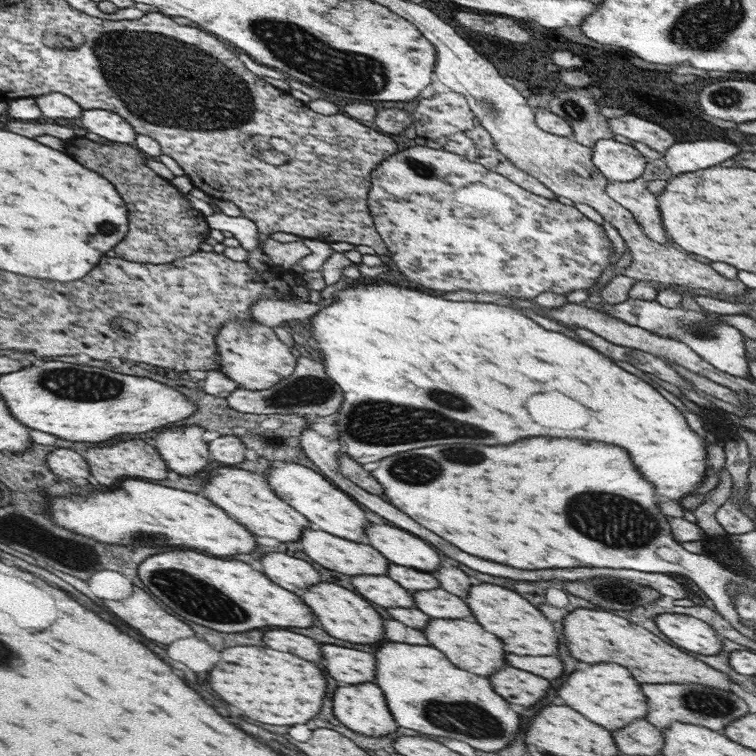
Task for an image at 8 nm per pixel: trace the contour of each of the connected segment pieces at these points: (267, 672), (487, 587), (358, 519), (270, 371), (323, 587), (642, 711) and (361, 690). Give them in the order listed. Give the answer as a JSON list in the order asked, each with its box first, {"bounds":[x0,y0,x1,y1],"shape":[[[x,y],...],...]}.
[{"bounds":[210,648,326,726],"shape":[[[258,648],[258,652],[264,650],[264,660],[266,664],[262,664],[258,670],[256,668],[246,668],[246,666],[238,666],[238,664],[218,664],[210,670],[210,686],[212,690],[226,702],[230,702],[232,706],[244,710],[244,714],[252,720],[264,722],[264,724],[272,724],[272,726],[292,726],[292,724],[306,724],[308,720],[312,720],[320,708],[322,708],[322,700],[326,696],[326,678],[322,674],[320,668],[316,668],[312,662],[306,662],[294,654],[284,654],[284,652],[276,652],[270,648]]]},{"bounds":[466,584,560,656],"shape":[[[478,584],[468,590],[466,604],[484,630],[502,638],[506,652],[520,656],[552,656],[560,644],[560,638],[554,632],[552,622],[548,622],[538,608],[534,608],[528,600],[524,600],[520,594],[512,590],[492,584]]]},{"bounds":[266,462,372,544],"shape":[[[280,462],[280,466],[268,466],[266,478],[272,482],[272,490],[284,498],[290,506],[296,506],[300,514],[304,514],[318,530],[328,530],[328,534],[346,538],[352,542],[369,544],[369,538],[366,536],[365,528],[372,522],[369,522],[364,510],[358,506],[358,503],[352,501],[349,494],[344,494],[332,482],[320,473],[319,470],[302,466],[300,463]]]},{"bounds":[216,320,296,390],"shape":[[[229,320],[216,334],[216,344],[219,348],[219,363],[221,364],[219,371],[235,380],[242,388],[248,390],[272,388],[283,378],[288,378],[295,372],[296,360],[290,354],[290,348],[278,340],[272,328],[257,321]]]},{"bounds":[300,582,384,644],"shape":[[[318,582],[316,586],[310,586],[308,590],[304,590],[300,598],[308,602],[320,626],[334,638],[356,642],[356,644],[378,644],[380,640],[384,640],[384,628],[382,628],[384,620],[380,618],[380,614],[372,608],[368,600],[354,594],[352,590],[346,590],[330,582]]]},{"bounds":[558,662,648,730],"shape":[[[612,662],[592,664],[584,670],[576,670],[568,674],[558,690],[558,696],[564,698],[566,706],[578,710],[590,722],[596,722],[606,730],[618,730],[636,718],[644,718],[648,712],[648,704],[638,682],[630,676],[630,672],[624,666]]]},{"bounds":[334,684,396,737],"shape":[[[376,684],[340,686],[334,694],[334,716],[354,732],[381,737],[396,730],[384,694]]]}]

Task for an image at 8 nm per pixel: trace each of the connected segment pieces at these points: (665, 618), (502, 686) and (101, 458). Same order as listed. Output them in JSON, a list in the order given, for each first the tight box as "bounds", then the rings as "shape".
[{"bounds":[654,613,722,656],"shape":[[[664,613],[654,617],[655,625],[668,642],[689,652],[713,656],[722,650],[717,632],[699,618],[683,614]]]},{"bounds":[490,666,548,706],"shape":[[[512,666],[500,668],[496,674],[490,676],[492,688],[510,704],[520,704],[520,706],[534,706],[538,704],[546,690],[548,690],[548,680],[528,674],[524,670],[516,670]]]},{"bounds":[86,440,168,486],"shape":[[[126,440],[118,442],[114,446],[104,446],[104,448],[88,448],[86,450],[86,462],[90,470],[94,472],[92,476],[106,486],[114,486],[124,478],[148,478],[148,480],[164,480],[168,476],[168,468],[160,454],[146,442],[142,440]]]}]

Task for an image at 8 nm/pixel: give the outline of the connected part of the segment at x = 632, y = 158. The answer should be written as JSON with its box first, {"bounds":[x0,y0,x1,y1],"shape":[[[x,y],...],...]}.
{"bounds":[591,139,648,182],"shape":[[[615,139],[596,142],[591,159],[608,181],[616,182],[628,182],[642,176],[648,161],[632,145]]]}

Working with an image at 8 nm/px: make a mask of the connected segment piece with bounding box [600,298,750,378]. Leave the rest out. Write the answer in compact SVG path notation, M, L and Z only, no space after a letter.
M628 298L621 304L600 305L602 310L605 310L603 313L608 313L631 325L645 328L660 337L667 337L686 344L698 356L722 372L744 378L750 375L744 335L735 326L728 323L722 324L720 322L721 315L716 314L716 312L708 311L706 315L700 310L686 310L686 308L681 306L666 308L666 306L662 306L656 300L632 300L632 298Z

